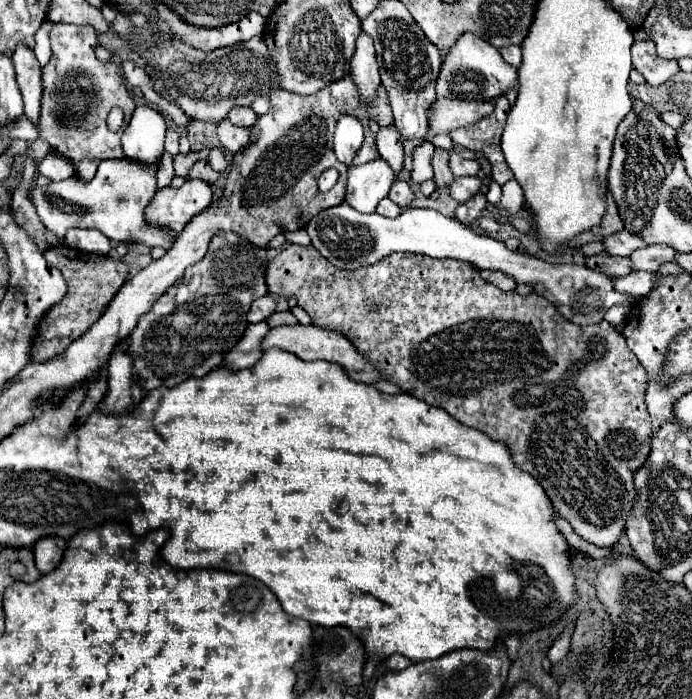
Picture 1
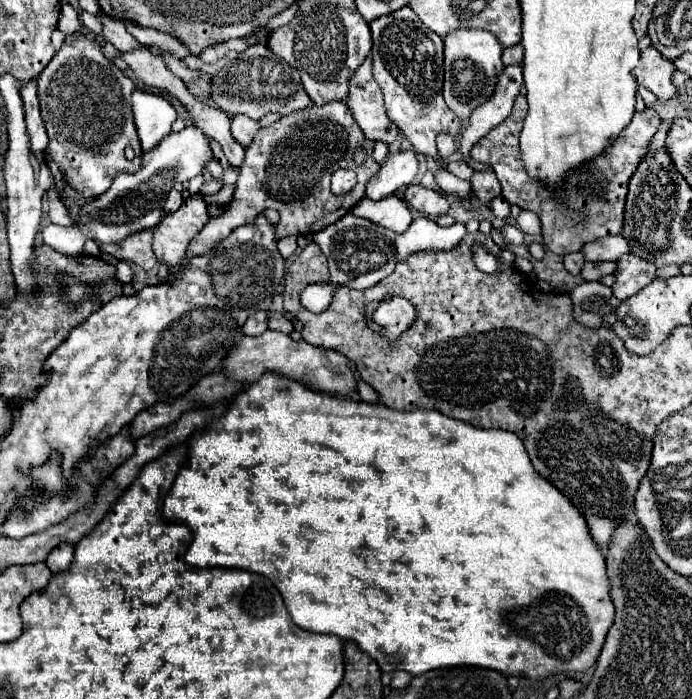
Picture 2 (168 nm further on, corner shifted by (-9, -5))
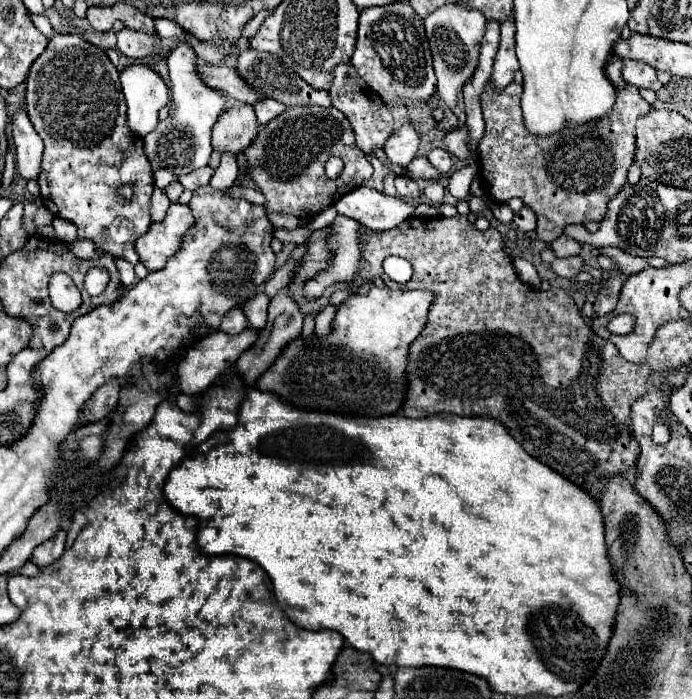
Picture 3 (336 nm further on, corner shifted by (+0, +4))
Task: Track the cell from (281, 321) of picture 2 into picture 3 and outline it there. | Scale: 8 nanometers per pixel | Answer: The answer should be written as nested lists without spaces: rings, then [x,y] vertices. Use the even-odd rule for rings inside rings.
[[[256,294],[254,298],[250,298],[242,310],[246,314],[248,320],[248,328],[252,330],[262,330],[266,326],[266,312],[268,312],[268,302],[270,298],[266,294]]]

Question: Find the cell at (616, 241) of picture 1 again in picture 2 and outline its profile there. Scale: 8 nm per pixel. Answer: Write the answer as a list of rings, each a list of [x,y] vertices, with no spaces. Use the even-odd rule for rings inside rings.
[[[623,235],[615,237],[603,237],[597,239],[595,243],[587,243],[581,251],[587,261],[599,263],[599,261],[617,261],[621,255],[631,253],[631,245]]]

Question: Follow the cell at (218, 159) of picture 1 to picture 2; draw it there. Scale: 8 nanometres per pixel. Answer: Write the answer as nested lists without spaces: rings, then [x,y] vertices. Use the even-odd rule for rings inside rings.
[[[225,185],[218,193],[214,195],[205,195],[204,199],[207,204],[225,205],[233,198],[235,187],[232,185]]]

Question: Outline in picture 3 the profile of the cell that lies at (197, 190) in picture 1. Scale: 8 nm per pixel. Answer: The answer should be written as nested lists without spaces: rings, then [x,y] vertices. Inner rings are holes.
[[[176,202],[170,206],[164,222],[152,224],[150,230],[136,240],[136,252],[148,272],[164,268],[166,260],[180,248],[182,236],[194,224],[194,216],[188,206]]]

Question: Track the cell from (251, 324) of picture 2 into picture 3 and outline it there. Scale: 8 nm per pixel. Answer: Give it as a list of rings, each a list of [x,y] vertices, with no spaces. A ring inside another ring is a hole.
[[[240,308],[230,310],[222,318],[222,324],[220,324],[220,330],[226,332],[226,334],[240,334],[244,328],[246,328],[246,316],[244,316],[244,312]]]

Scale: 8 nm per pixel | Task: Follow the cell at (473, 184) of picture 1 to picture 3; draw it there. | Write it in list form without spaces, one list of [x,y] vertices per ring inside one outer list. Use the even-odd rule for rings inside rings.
[[[414,158],[410,166],[406,166],[406,172],[410,172],[414,180],[438,180],[440,178],[440,172],[434,170],[434,166],[426,162],[426,158]]]

